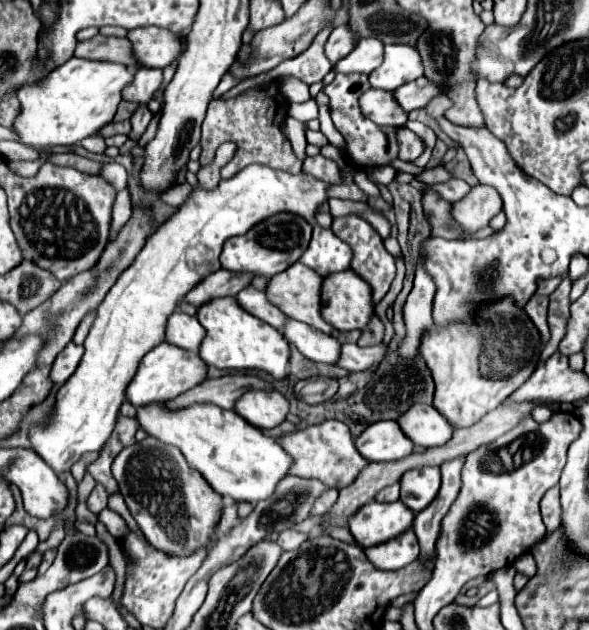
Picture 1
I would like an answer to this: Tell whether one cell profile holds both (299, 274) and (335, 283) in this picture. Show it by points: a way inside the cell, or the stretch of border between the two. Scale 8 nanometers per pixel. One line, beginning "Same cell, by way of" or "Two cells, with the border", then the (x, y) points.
Two cells, with the border (323, 277), (323, 284), (321, 287), (321, 315), (327, 323), (330, 323), (330, 326), (333, 326), (335, 328), (335, 332)

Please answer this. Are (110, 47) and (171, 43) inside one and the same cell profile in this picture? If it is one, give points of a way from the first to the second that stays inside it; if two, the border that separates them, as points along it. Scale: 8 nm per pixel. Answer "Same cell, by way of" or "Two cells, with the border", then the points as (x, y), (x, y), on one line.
Two cells, with the border (127, 37), (128, 40), (130, 40), (131, 42), (131, 47), (134, 51), (135, 59), (139, 61), (139, 63), (143, 67)

